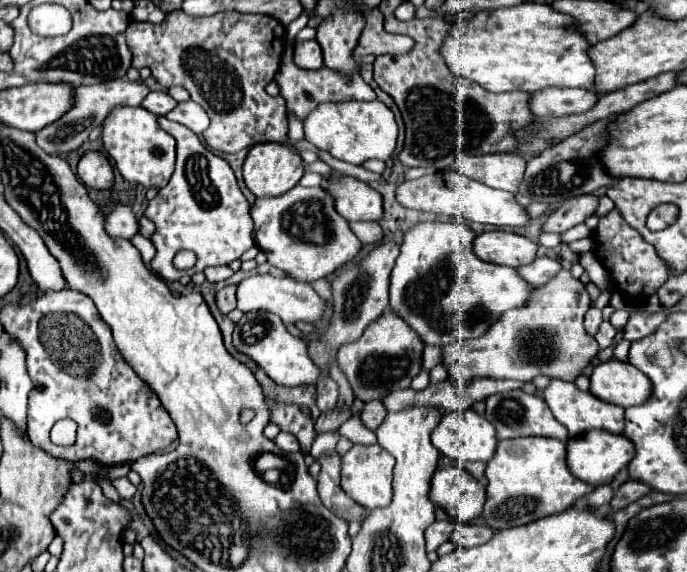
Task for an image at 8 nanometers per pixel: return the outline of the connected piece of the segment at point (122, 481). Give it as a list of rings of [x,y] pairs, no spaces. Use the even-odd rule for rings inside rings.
[[[116,478],[116,480],[112,480],[112,484],[114,484],[114,488],[118,490],[120,496],[134,496],[136,490],[138,490],[128,478]]]

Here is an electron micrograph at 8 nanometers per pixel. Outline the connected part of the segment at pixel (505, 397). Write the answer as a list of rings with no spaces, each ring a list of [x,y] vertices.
[[[510,390],[502,394],[494,394],[486,398],[486,420],[496,428],[496,438],[506,440],[506,438],[520,438],[520,436],[546,436],[546,438],[558,438],[562,442],[568,440],[566,428],[556,422],[552,416],[550,408],[546,406],[544,398],[538,394],[526,394],[522,390]]]

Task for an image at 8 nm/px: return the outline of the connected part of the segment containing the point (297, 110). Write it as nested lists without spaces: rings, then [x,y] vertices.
[[[286,50],[284,56],[282,56],[280,70],[278,70],[278,74],[276,74],[274,80],[278,82],[280,94],[286,100],[288,114],[294,114],[300,122],[304,122],[306,120],[306,114],[310,114],[312,110],[316,110],[316,106],[320,106],[324,102],[344,102],[344,100],[346,102],[348,100],[366,100],[366,102],[370,102],[370,100],[374,100],[376,94],[374,94],[374,90],[368,84],[364,84],[360,72],[361,66],[368,63],[374,63],[374,57],[365,56],[358,61],[358,76],[354,76],[354,78],[342,78],[336,72],[332,72],[330,68],[326,68],[326,66],[322,70],[318,70],[318,72],[302,70],[302,68],[298,68],[292,62],[292,52]]]

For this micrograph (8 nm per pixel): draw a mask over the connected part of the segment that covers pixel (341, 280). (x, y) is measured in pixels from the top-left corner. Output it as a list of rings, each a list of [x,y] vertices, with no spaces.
[[[382,242],[362,262],[344,268],[336,276],[336,280],[332,282],[332,290],[334,290],[334,318],[332,318],[332,324],[328,326],[328,330],[318,340],[308,342],[310,358],[322,368],[322,376],[320,376],[320,380],[316,384],[316,388],[318,388],[316,402],[318,402],[320,412],[330,412],[336,406],[336,400],[338,400],[338,384],[332,382],[326,376],[326,364],[338,352],[338,348],[342,344],[358,340],[362,336],[364,328],[370,322],[374,322],[384,312],[384,308],[388,306],[390,272],[392,272],[394,260],[398,258],[398,252],[400,252],[398,244],[394,244],[394,242],[390,242],[390,244]]]

